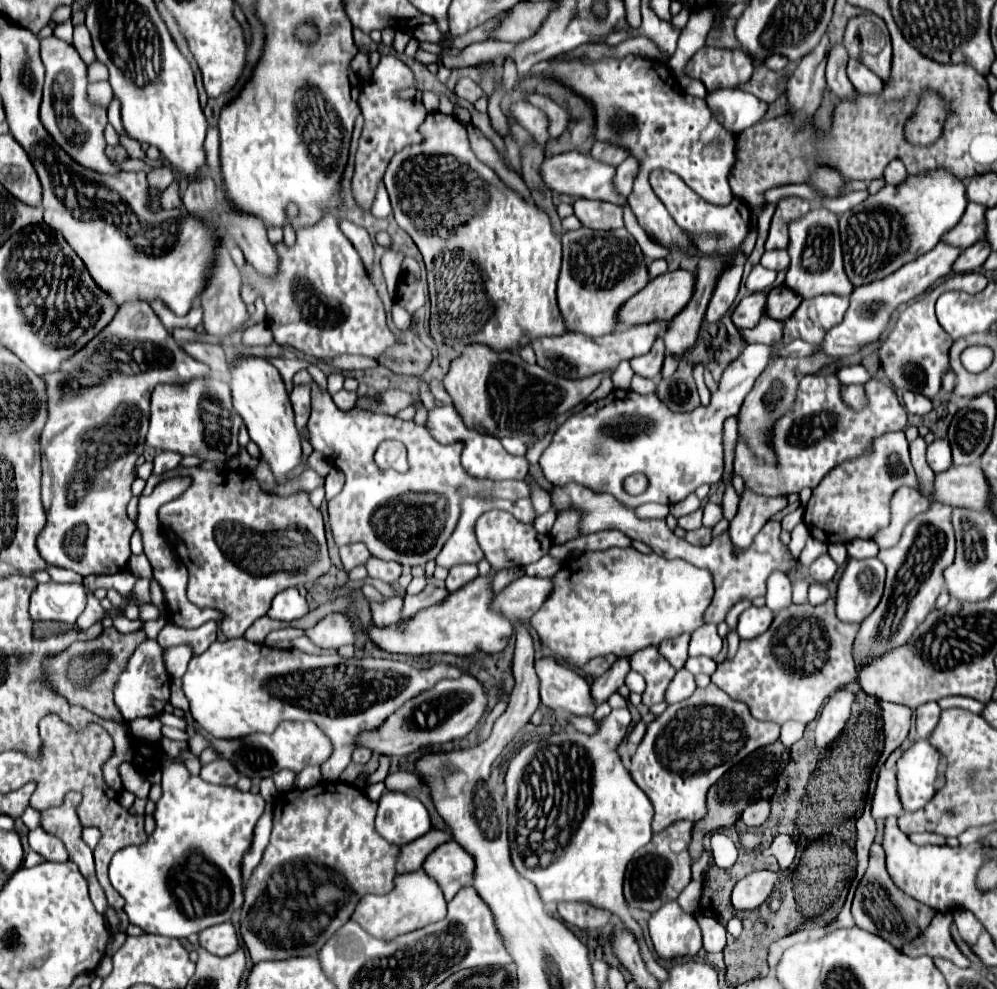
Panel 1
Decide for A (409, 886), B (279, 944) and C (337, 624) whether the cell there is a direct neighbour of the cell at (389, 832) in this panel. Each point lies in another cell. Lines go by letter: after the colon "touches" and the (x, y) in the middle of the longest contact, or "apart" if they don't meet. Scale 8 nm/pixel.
A: apart
B: touches (378, 832)
C: apart

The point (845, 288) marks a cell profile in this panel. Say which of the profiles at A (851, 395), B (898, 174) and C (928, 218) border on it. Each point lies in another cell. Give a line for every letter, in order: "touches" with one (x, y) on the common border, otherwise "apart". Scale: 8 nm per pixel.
A: apart
B: apart
C: touches (843, 255)

